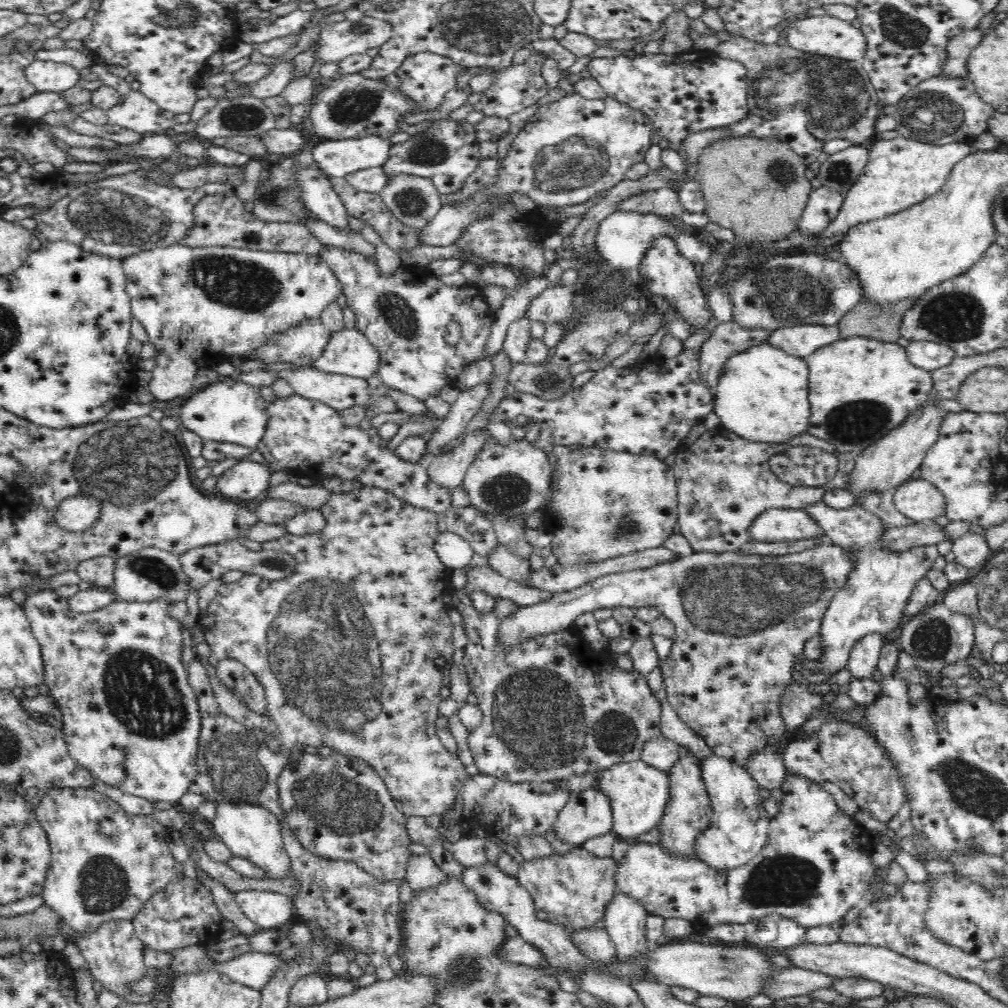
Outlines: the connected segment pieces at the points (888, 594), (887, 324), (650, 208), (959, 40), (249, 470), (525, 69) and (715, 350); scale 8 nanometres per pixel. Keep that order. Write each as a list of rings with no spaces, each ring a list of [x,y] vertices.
[[[822,500],[810,505],[805,511],[812,513],[813,517],[823,526],[826,540],[842,551],[846,551],[846,555],[850,555],[851,560],[851,568],[847,573],[846,582],[832,597],[830,606],[825,611],[820,632],[826,650],[826,656],[821,660],[825,668],[823,673],[836,674],[847,667],[850,648],[854,646],[856,640],[860,640],[868,632],[890,632],[900,623],[905,622],[907,618],[905,608],[913,595],[913,590],[926,579],[926,574],[934,568],[934,562],[936,562],[939,553],[936,545],[932,544],[916,544],[906,549],[894,549],[893,543],[888,537],[889,525],[885,524],[885,521],[877,513],[864,508],[859,503],[852,508],[842,510],[830,508],[830,505]]]
[[[869,296],[846,312],[837,322],[838,338],[870,336],[884,342],[897,342],[898,327],[906,310],[914,306],[914,298],[902,298],[896,302],[875,302]]]
[[[668,187],[653,189],[648,191],[643,191],[642,193],[637,193],[636,195],[627,196],[625,200],[622,200],[616,207],[615,212],[634,212],[642,215],[658,215],[658,216],[675,216],[680,218],[683,209],[678,203],[678,195]]]
[[[975,28],[966,30],[952,36],[946,43],[946,58],[942,70],[936,74],[938,77],[954,79],[968,79],[967,60],[971,52],[980,44],[983,31]]]
[[[239,461],[217,477],[212,494],[245,503],[266,490],[271,473],[268,467],[258,462]]]
[[[532,52],[529,58],[520,64],[510,63],[492,71],[495,73],[492,84],[481,94],[480,100],[473,105],[473,110],[482,112],[485,117],[508,118],[510,114],[516,114],[535,104],[550,88],[542,76],[542,64],[546,57],[543,53]]]
[[[735,320],[718,323],[701,346],[700,368],[705,383],[714,389],[716,378],[722,372],[722,362],[740,348],[755,341],[769,340],[770,333],[769,328],[750,328]]]

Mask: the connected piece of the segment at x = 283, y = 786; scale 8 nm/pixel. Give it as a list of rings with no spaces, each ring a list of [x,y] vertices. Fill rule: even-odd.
[[[295,752],[279,774],[278,787],[284,816],[304,848],[321,857],[356,863],[380,883],[405,879],[405,866],[411,854],[408,847],[411,838],[407,833],[409,820],[394,805],[384,780],[362,760],[338,753],[324,757],[318,753]]]

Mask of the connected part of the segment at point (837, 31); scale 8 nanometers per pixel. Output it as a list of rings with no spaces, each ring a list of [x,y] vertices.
[[[822,14],[822,16],[802,16],[791,21],[783,30],[789,46],[810,55],[832,56],[842,60],[861,60],[866,43],[863,42],[862,31],[848,21]]]

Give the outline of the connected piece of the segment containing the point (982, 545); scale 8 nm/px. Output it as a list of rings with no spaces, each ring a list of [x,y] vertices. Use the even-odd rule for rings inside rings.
[[[970,531],[952,540],[951,551],[954,552],[956,561],[973,571],[980,568],[992,556],[986,537]]]

